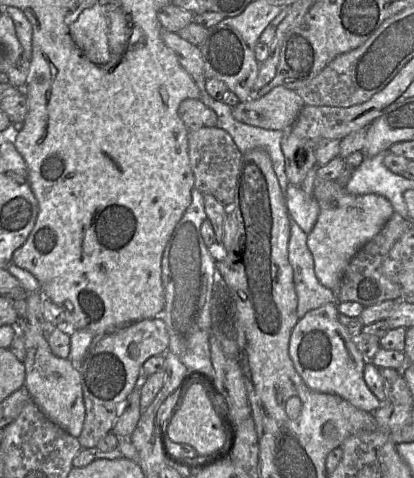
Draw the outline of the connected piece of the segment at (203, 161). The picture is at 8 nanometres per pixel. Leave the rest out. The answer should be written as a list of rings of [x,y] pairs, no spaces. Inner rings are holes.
[[[202,127],[189,132],[189,157],[195,178],[195,188],[203,194],[215,197],[227,209],[232,207],[235,199],[237,180],[243,154],[231,135],[218,127]]]

